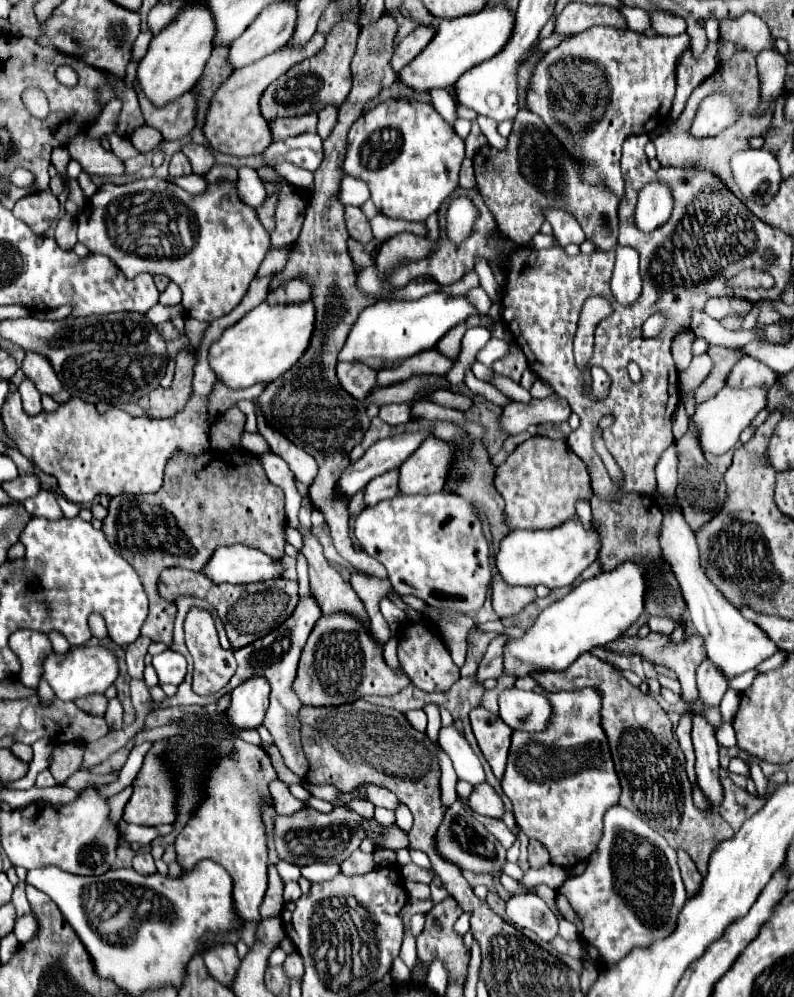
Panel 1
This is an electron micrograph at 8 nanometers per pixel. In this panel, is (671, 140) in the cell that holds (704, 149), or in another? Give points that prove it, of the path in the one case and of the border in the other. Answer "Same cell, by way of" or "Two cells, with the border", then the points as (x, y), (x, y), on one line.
Same cell, by way of (688, 146)

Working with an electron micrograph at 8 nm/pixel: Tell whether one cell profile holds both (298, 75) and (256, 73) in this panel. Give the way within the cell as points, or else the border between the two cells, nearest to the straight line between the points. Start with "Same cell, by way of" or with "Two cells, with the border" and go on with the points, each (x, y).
Two cells, with the border (259, 101), (268, 85), (276, 81), (290, 67), (293, 67), (296, 63), (301, 63), (304, 59), (311, 59), (314, 55), (317, 55)

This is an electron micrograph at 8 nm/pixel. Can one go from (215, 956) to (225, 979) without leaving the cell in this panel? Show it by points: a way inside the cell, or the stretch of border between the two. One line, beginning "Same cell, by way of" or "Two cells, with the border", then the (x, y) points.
Same cell, by way of (220, 968)

